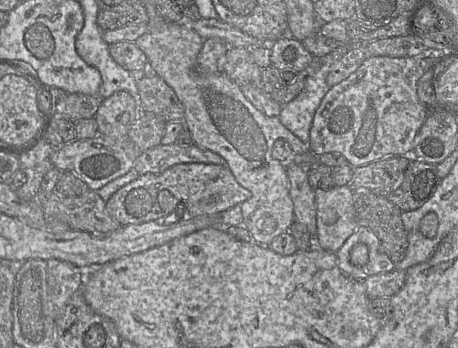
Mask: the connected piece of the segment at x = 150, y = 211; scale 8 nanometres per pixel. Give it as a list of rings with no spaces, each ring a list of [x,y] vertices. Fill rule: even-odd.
[[[180,163],[161,173],[139,175],[124,185],[106,201],[106,210],[120,225],[140,224],[164,218],[182,207],[182,218],[218,216],[251,197],[226,165]]]

